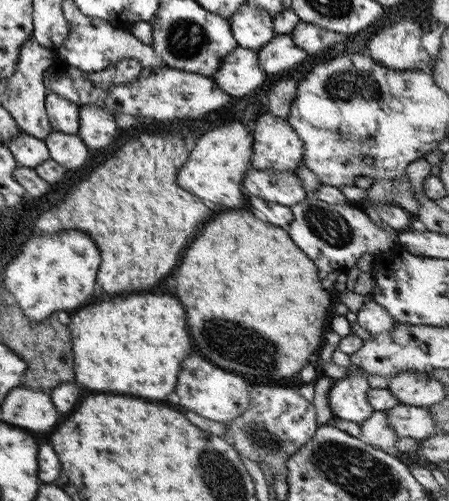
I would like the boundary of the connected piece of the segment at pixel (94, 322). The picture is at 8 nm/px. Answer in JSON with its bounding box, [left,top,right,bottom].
[66,293,191,399]

